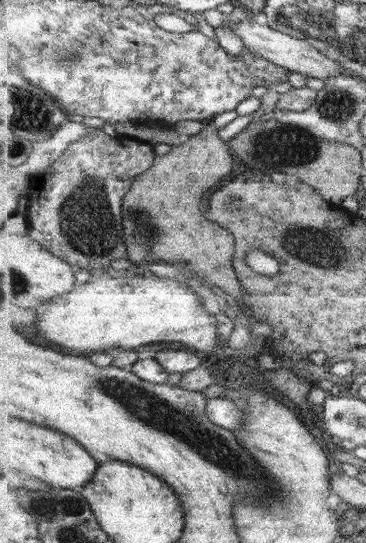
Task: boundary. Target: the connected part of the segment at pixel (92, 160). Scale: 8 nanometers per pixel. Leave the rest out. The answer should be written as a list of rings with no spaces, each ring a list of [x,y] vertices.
[[[96,128],[81,140],[70,144],[67,152],[33,177],[35,180],[30,184],[31,190],[28,190],[24,201],[20,203],[29,218],[28,235],[65,262],[71,262],[75,269],[95,275],[111,266],[113,260],[127,259],[121,206],[138,176],[145,174],[155,164],[158,156],[152,147],[151,143],[127,135],[109,136],[101,128]]]

